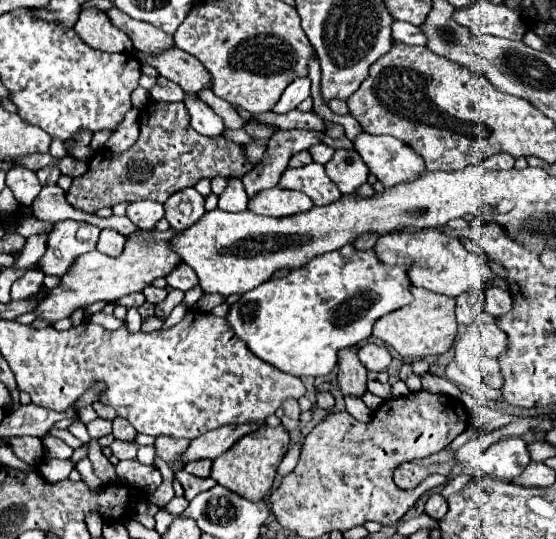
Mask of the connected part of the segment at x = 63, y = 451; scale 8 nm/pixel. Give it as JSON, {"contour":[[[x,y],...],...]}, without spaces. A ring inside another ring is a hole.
{"contour":[[[44,436],[42,444],[44,444],[44,450],[46,450],[46,456],[50,456],[50,458],[68,460],[72,456],[72,452],[74,452],[64,440],[60,440],[56,436]]]}

